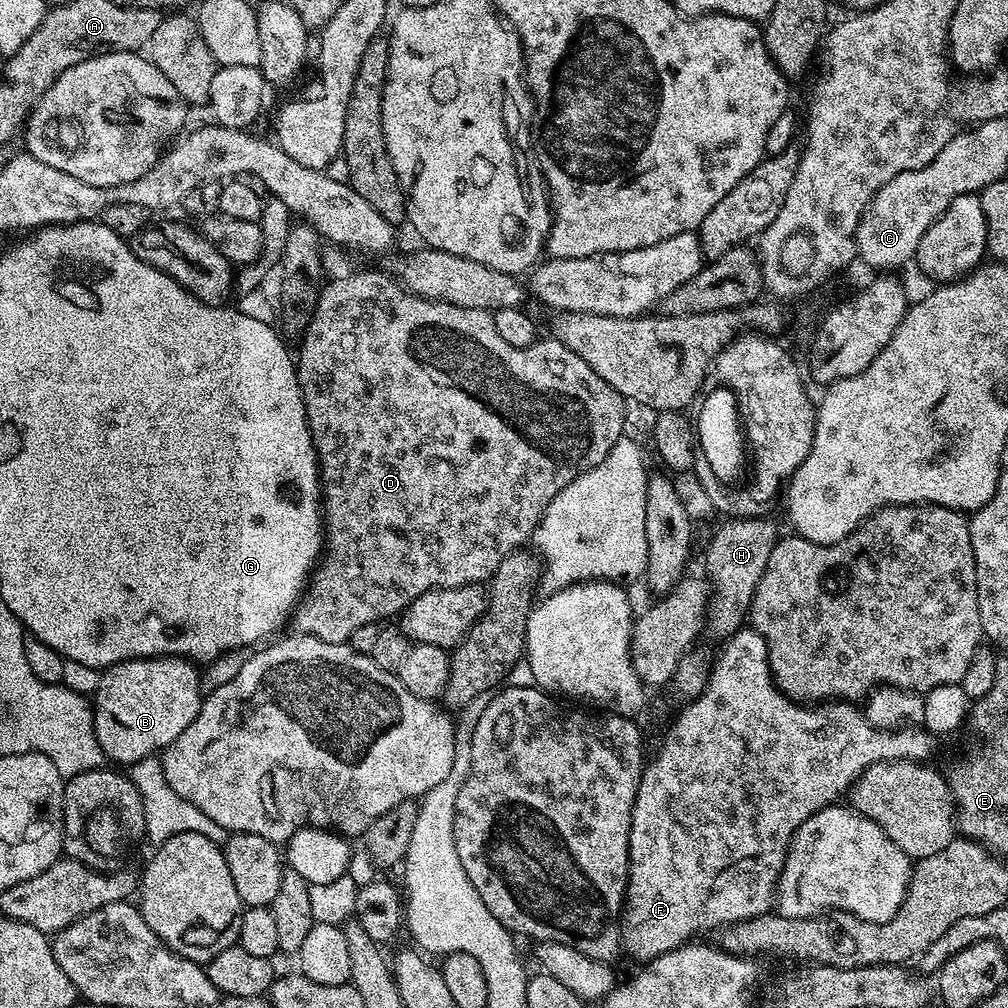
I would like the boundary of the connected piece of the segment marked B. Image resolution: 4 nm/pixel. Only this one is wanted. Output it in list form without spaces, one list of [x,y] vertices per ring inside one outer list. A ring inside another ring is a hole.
[[[151,656],[150,658],[142,658],[141,660],[124,660],[120,664],[113,664],[112,667],[103,669],[100,685],[96,688],[96,700],[94,696],[94,707],[92,709],[92,721],[94,722],[94,730],[98,738],[98,746],[103,750],[105,757],[109,761],[113,760],[113,765],[131,766],[143,762],[148,756],[156,756],[163,753],[164,749],[170,746],[170,742],[174,742],[174,738],[178,738],[178,734],[182,734],[182,730],[186,730],[186,726],[190,726],[190,722],[194,722],[200,713],[202,703],[202,693],[200,691],[201,669],[197,667],[193,661],[182,656]]]

